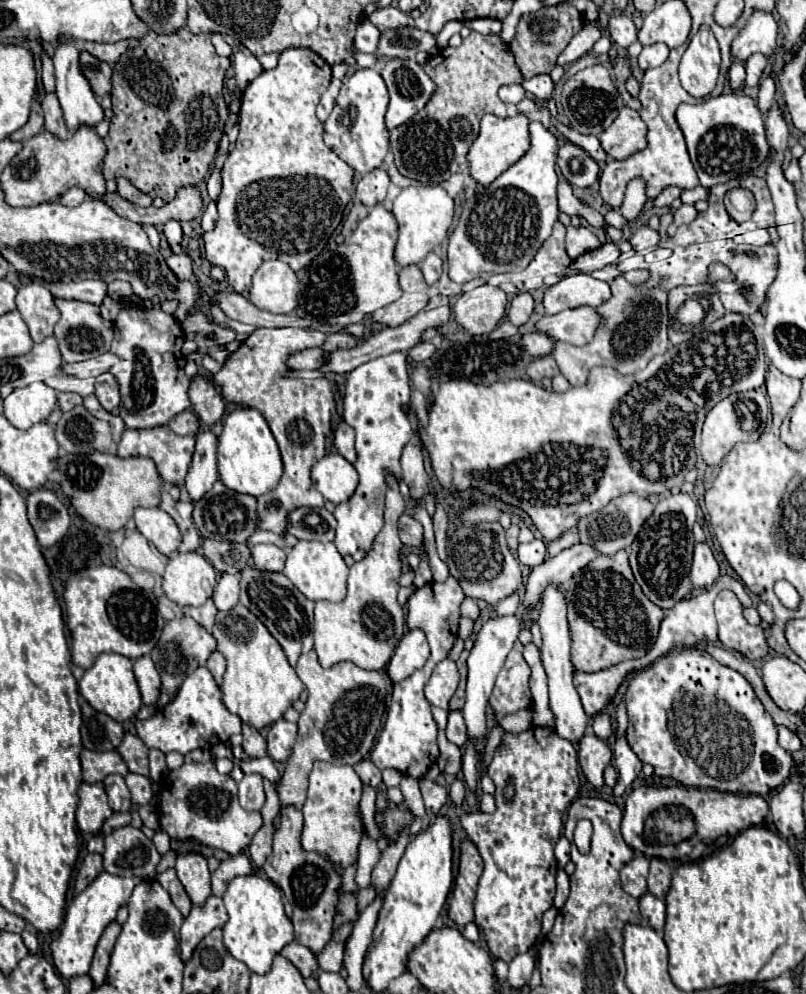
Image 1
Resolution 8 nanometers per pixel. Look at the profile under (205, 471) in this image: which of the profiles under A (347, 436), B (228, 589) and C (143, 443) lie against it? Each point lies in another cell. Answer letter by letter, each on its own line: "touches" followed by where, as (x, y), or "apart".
A: apart
B: apart
C: touches (191, 461)

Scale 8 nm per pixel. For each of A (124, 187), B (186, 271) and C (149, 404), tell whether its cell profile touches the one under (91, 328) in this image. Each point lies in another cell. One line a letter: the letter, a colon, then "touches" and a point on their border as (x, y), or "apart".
A: apart
B: apart
C: touches (113, 336)

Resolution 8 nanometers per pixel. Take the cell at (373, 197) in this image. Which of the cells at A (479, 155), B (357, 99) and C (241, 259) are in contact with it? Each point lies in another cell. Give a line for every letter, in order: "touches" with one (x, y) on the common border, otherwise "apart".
A: apart
B: touches (371, 171)
C: touches (353, 189)

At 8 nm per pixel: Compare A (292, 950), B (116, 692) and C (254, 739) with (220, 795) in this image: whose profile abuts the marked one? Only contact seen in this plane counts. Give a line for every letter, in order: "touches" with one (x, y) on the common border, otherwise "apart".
A: apart
B: apart
C: apart

